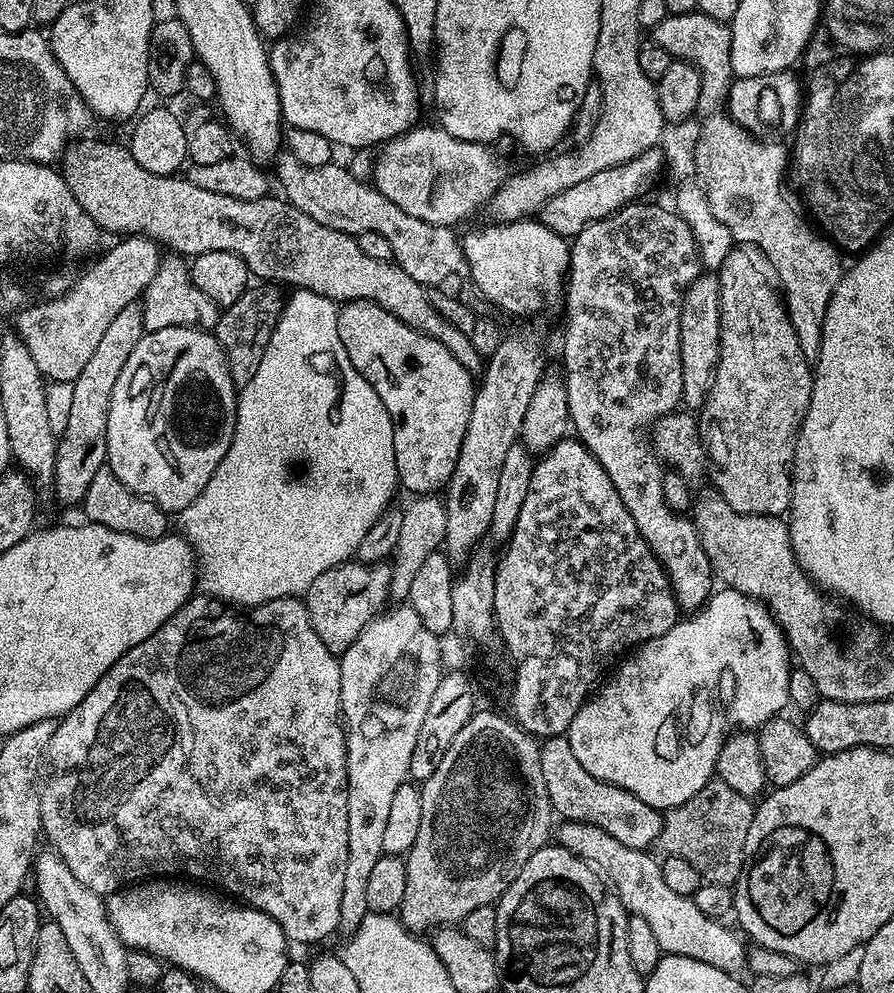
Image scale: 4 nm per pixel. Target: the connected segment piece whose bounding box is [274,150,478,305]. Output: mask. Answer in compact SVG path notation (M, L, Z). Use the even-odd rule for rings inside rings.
M284 150L277 155L274 167L276 167L274 180L275 183L276 180L280 183L280 188L284 191L281 192L283 199L298 210L302 210L302 214L314 218L314 222L322 222L322 226L330 226L330 230L347 232L349 236L354 237L361 236L366 230L374 230L374 234L382 234L382 238L386 238L386 242L390 242L392 260L399 268L406 270L406 274L410 274L410 278L414 278L414 282L418 282L423 288L441 292L455 300L461 300L463 304L471 305L472 299L477 299L478 293L476 287L472 285L470 266L464 257L464 245L461 237L455 236L452 233L455 231L449 225L422 222L422 218L414 218L414 214L406 214L406 210L394 206L394 202L390 202L390 198L383 196L375 186L371 186L369 183L368 185L363 184L352 173L347 172L339 162L311 168L302 166L302 162L298 162L298 158L294 158L294 154Z

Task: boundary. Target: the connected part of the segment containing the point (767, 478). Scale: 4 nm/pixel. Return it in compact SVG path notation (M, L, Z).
M733 250L726 258L718 273L720 278L720 357L716 363L716 381L710 386L708 396L704 400L704 407L699 409L698 423L704 437L704 446L707 459L720 473L716 476L714 488L722 494L722 498L736 512L741 514L754 514L755 516L783 517L792 506L792 456L796 453L796 436L804 421L806 410L810 406L810 394L812 393L812 374L810 361L806 354L802 354L802 346L798 342L798 334L794 334L794 326L788 317L788 310L782 303L779 291L772 289L773 281L760 273L760 268L747 256L744 250Z

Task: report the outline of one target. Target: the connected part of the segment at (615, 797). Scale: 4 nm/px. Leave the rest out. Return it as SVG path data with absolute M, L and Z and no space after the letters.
M567 735L549 736L540 744L542 779L546 782L552 811L557 817L574 823L588 823L600 827L625 846L651 849L660 839L664 817L661 809L646 806L642 798L634 798L626 790L602 782L588 773L582 762L578 762L574 750L570 750Z

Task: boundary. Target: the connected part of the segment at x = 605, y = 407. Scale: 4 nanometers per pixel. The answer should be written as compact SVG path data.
M637 202L586 226L574 237L568 253L568 275L562 293L564 308L564 372L568 385L568 415L575 439L598 458L614 482L618 498L630 510L642 538L660 559L672 584L677 607L699 611L714 591L710 558L702 550L696 525L687 515L670 510L662 494L665 465L652 447L650 433L663 418L681 407L682 350L680 303L684 292L702 274L698 246L690 226L671 207Z

